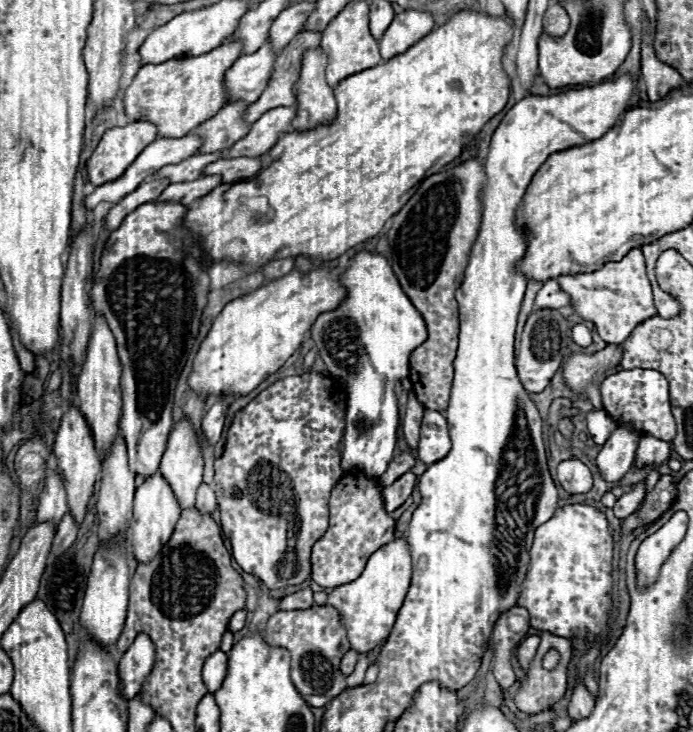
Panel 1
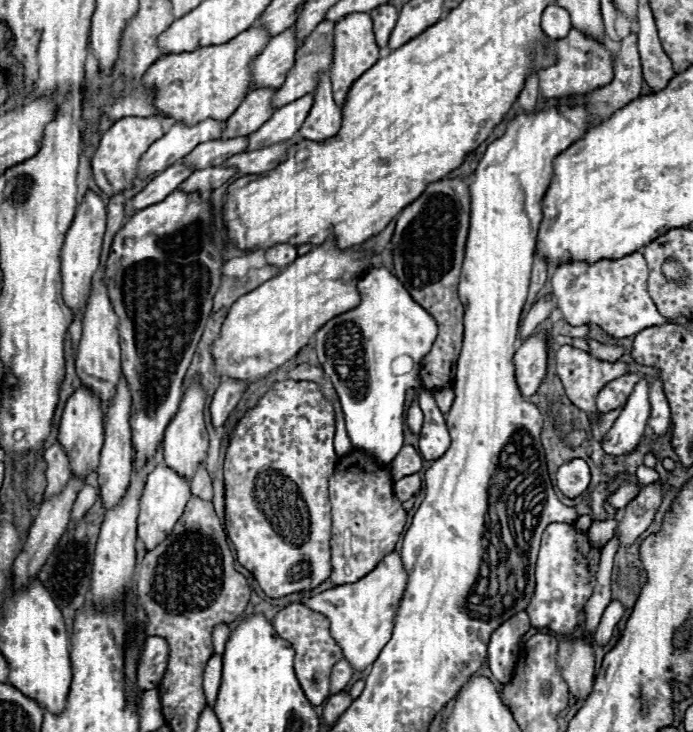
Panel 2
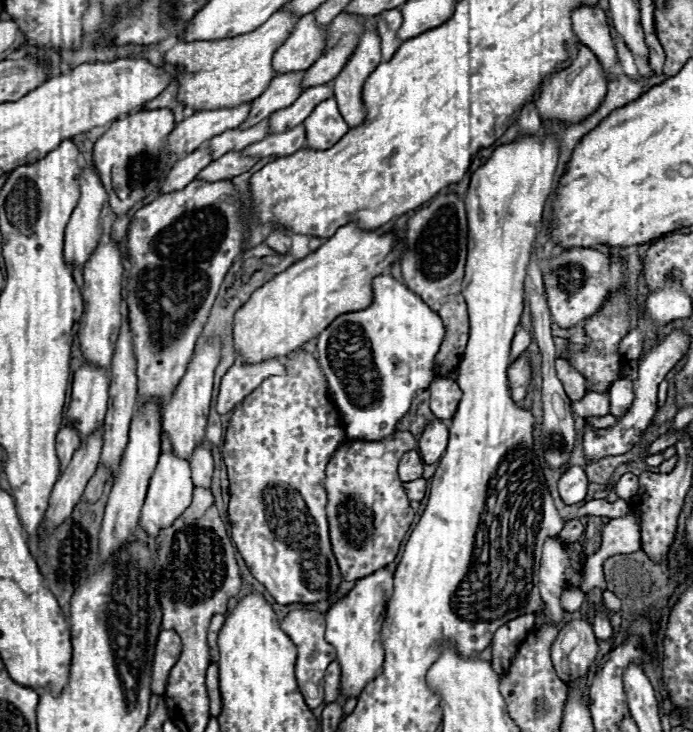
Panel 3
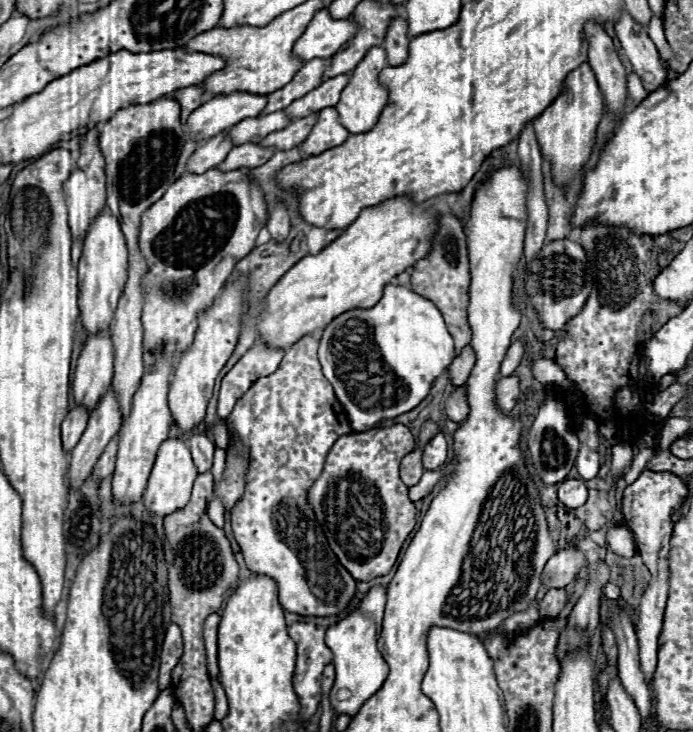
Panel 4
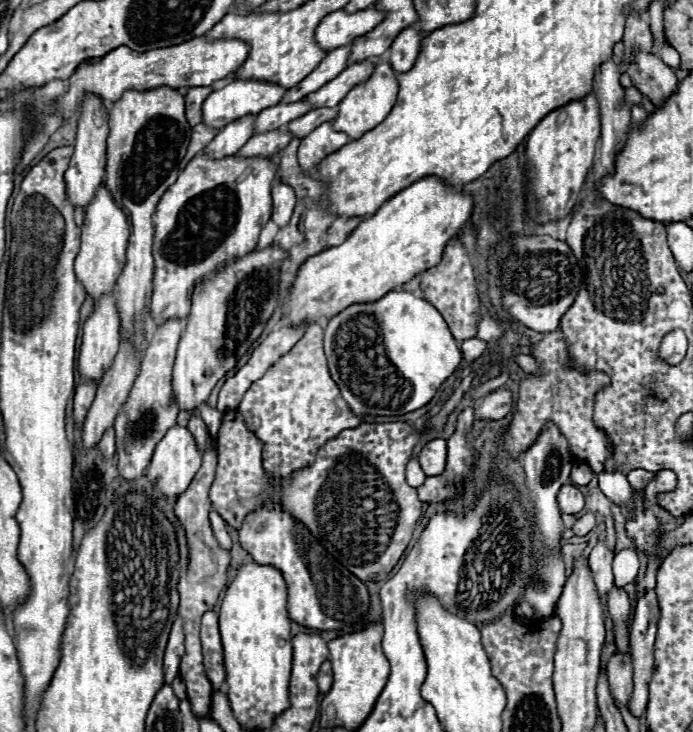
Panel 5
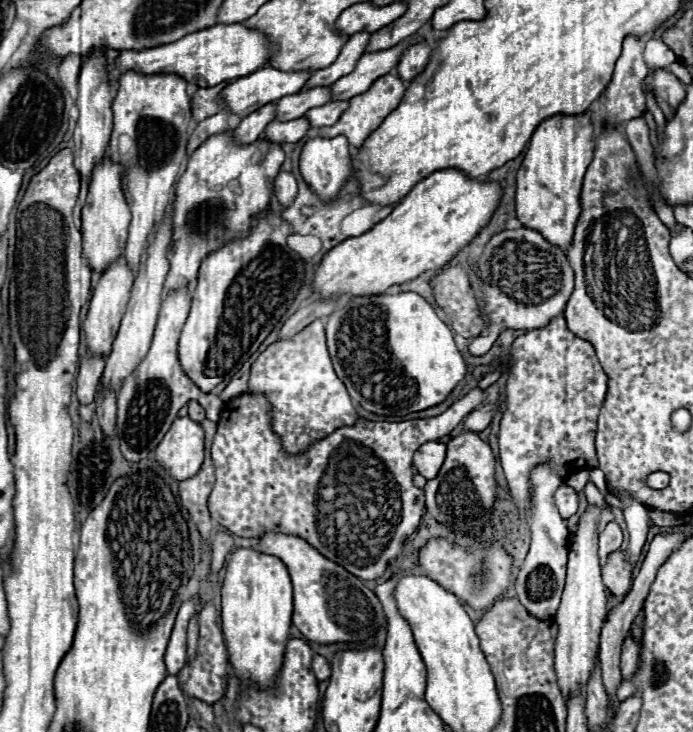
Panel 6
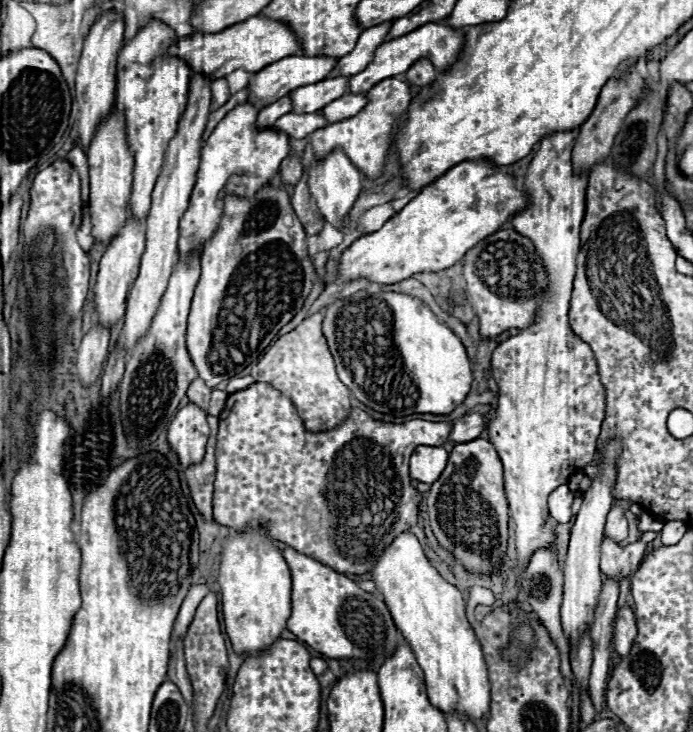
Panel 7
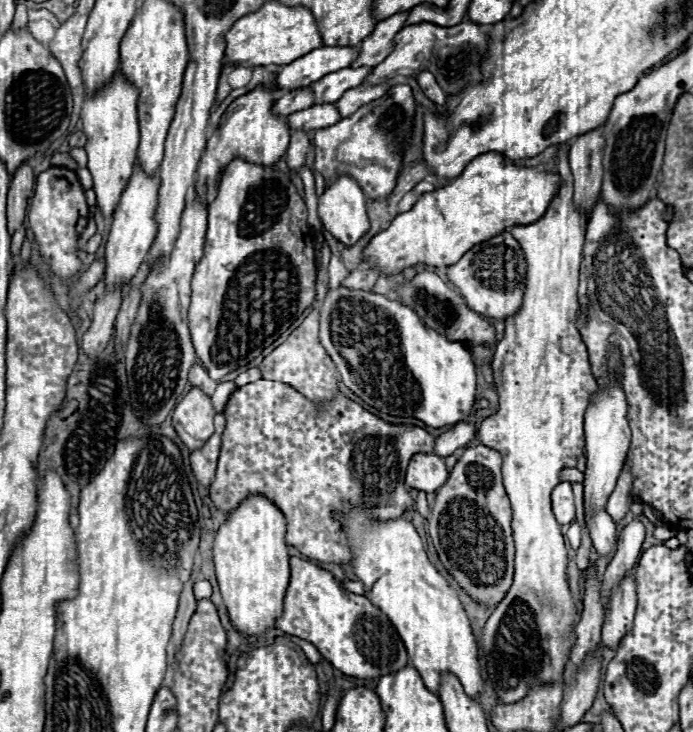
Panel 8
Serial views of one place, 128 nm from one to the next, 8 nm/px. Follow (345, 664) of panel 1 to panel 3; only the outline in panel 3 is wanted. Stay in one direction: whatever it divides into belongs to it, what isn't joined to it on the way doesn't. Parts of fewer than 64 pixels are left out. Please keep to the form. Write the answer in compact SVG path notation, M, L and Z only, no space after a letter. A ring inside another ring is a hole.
M332 662L326 670L326 678L324 678L324 688L326 688L326 704L334 702L338 698L338 690L340 690L340 664Z

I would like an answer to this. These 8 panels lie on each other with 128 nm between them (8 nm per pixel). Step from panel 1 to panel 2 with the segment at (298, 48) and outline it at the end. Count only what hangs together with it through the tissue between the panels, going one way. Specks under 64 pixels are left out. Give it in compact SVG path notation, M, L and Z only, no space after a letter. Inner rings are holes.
M320 22L314 32L302 40L294 66L286 74L284 84L272 96L272 108L286 106L314 90L316 74L326 72L332 62L332 32L334 22Z

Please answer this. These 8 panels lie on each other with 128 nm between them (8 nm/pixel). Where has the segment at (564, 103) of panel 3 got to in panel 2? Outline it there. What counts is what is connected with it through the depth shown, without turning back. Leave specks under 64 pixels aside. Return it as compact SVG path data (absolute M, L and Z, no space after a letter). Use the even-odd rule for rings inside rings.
M570 30L570 34L566 38L550 40L548 52L552 52L556 62L548 68L538 70L540 92L544 98L560 98L560 96L592 92L594 88L600 88L614 78L616 58L610 56L608 48L602 42L584 36L580 30Z

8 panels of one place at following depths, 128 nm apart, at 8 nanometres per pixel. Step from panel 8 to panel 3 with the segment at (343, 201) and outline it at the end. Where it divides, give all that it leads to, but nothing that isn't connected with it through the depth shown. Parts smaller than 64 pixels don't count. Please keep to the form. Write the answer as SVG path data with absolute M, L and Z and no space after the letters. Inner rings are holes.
M332 96L314 108L314 112L304 120L304 128L306 128L308 148L326 150L334 146L334 142L338 142L342 134L346 134L348 124L340 116L336 100Z

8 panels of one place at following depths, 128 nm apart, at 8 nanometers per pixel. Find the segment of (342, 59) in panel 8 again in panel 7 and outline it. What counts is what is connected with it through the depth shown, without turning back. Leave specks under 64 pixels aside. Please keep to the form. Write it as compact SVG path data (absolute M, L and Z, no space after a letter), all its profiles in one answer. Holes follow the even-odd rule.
M288 56L282 58L266 68L262 68L260 72L256 72L250 80L248 80L248 104L256 106L256 108L264 108L276 100L280 100L282 96L288 96L290 90L296 90L298 86L308 86L310 82L320 82L326 76L326 70L330 70L330 66L334 66L334 62L338 62L336 58L324 58L324 56Z

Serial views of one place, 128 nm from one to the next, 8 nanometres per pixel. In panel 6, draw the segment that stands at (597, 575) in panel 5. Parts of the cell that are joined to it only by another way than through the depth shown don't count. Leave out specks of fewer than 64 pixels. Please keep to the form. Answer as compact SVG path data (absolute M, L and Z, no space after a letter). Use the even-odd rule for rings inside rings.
M610 522L602 532L600 532L600 538L598 538L598 556L600 556L600 566L606 564L608 556L612 552L618 552L620 550L620 544L622 544L622 530L616 522Z

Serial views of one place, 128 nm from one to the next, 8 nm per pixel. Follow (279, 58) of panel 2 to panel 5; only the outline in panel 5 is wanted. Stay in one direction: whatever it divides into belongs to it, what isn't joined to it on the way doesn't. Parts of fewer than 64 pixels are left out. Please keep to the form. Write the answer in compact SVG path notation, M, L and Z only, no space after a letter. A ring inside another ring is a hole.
M342 10L330 12L322 18L322 22L314 30L316 44L330 52L340 46L348 46L358 34L366 34L366 30L374 30L374 22L378 22L378 14L374 10L358 10L354 14L346 14Z

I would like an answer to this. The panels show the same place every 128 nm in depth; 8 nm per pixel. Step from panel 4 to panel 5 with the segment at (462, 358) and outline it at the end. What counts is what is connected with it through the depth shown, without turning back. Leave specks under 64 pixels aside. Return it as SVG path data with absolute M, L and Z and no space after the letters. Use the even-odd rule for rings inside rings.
M470 338L470 340L464 340L464 342L462 342L460 350L462 350L462 356L464 356L466 362L474 362L476 358L480 358L480 356L484 354L486 342L482 342L482 340L478 340L478 338Z

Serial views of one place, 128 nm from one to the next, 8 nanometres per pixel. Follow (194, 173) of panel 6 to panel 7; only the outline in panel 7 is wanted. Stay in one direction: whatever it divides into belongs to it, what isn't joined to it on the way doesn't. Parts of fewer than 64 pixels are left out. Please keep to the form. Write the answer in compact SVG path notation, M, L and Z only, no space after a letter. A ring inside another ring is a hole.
M248 102L236 106L226 114L226 118L214 128L210 138L200 150L200 166L196 172L196 184L190 194L190 206L180 220L180 238L178 238L178 256L186 258L190 254L200 254L204 244L214 236L220 224L220 210L224 210L224 196L234 194L242 198L254 198L254 194L270 184L276 176L282 160L288 156L288 136L274 130L254 130L254 118L258 108Z

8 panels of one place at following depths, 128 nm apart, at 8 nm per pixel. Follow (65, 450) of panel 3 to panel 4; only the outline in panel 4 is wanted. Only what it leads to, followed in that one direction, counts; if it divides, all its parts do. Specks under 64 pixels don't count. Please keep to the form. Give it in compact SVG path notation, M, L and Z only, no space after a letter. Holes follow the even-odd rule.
M82 406L74 408L67 414L61 424L62 448L66 452L70 452L78 444L78 438L84 434L86 424L88 424L88 412L82 410Z

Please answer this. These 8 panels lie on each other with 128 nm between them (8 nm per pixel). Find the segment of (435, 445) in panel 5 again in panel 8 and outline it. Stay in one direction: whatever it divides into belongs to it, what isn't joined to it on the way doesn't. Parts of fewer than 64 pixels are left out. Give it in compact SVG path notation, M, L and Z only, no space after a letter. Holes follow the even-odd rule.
M414 454L406 472L406 484L422 492L436 492L448 478L442 456Z

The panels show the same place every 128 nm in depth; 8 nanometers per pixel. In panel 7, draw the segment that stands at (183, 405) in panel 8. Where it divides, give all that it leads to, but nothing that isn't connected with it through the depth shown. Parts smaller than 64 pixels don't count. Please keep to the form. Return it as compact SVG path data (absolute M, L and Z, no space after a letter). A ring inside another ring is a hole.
M194 404L178 410L168 426L168 444L176 452L182 468L202 462L208 434L210 428L206 422L206 412L198 410Z

